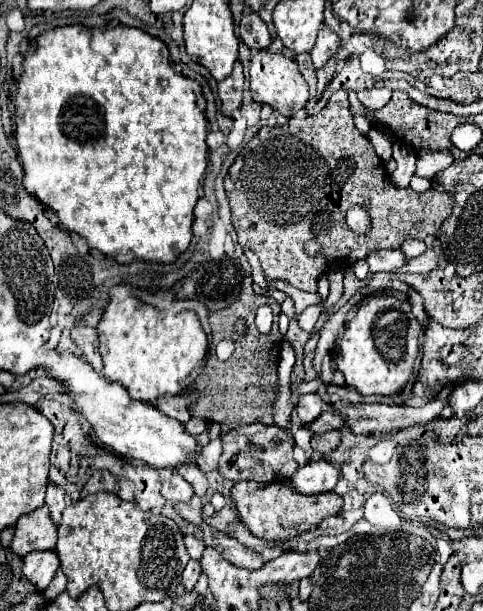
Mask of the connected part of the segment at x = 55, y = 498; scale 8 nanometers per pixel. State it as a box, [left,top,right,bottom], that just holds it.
[45,482,65,526]

